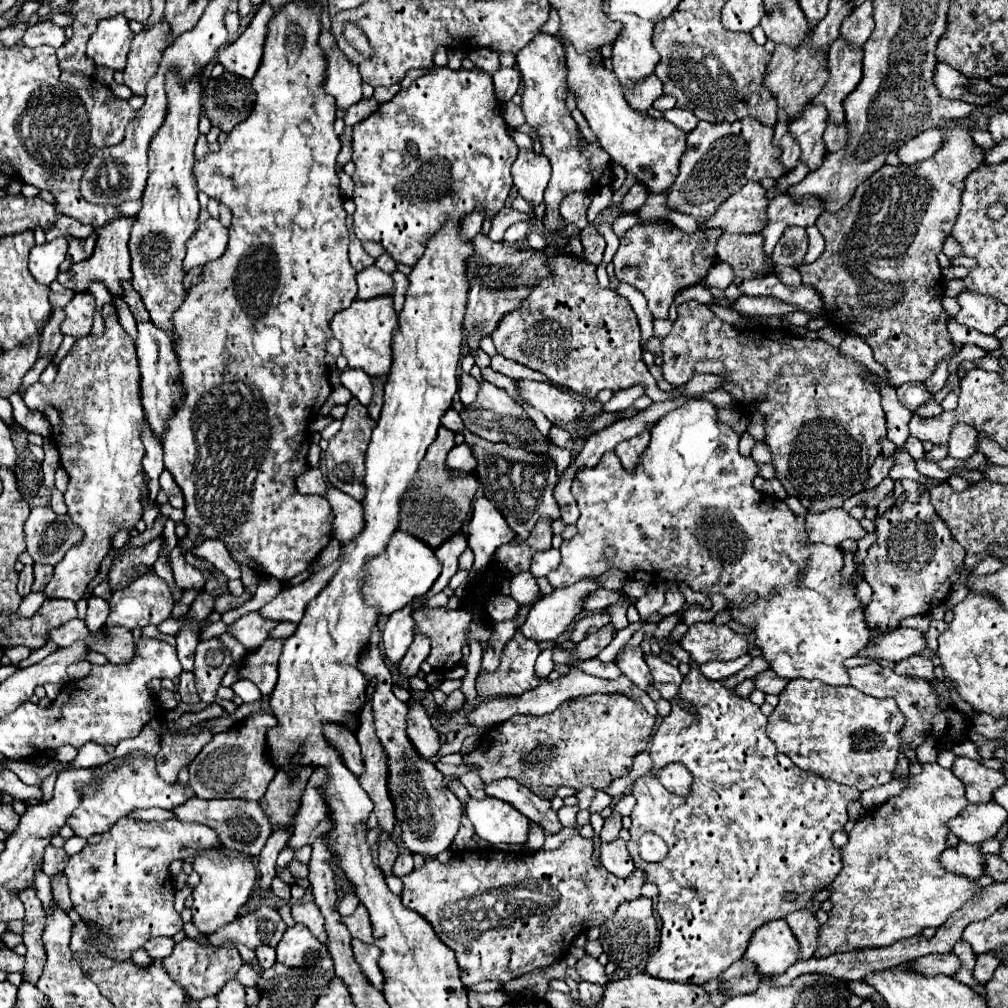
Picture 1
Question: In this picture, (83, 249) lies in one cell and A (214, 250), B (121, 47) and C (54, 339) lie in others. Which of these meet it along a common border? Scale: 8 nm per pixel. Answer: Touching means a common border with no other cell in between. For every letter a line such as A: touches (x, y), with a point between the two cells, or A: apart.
A: apart
B: apart
C: apart

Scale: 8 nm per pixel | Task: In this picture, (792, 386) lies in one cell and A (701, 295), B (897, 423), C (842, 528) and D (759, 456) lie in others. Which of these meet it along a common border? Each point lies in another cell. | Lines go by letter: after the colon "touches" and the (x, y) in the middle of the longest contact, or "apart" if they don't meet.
A: touches (695, 300)
B: touches (880, 402)
C: touches (823, 511)
D: touches (769, 450)

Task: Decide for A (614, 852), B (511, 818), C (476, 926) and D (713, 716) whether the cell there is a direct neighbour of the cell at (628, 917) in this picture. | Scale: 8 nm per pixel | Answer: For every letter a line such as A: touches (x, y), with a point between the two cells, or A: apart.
A: apart
B: apart
C: touches (616, 908)
D: touches (654, 952)

